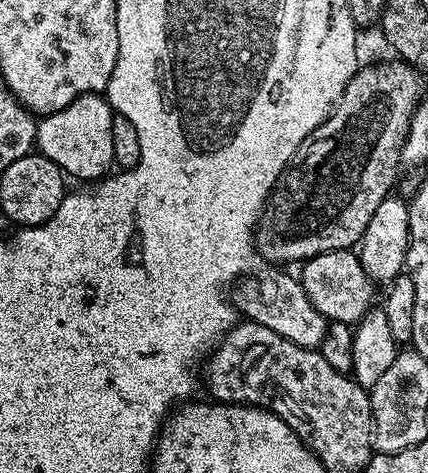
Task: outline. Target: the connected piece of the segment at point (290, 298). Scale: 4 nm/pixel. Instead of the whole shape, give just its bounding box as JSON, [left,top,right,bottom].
[232,270,328,349]

